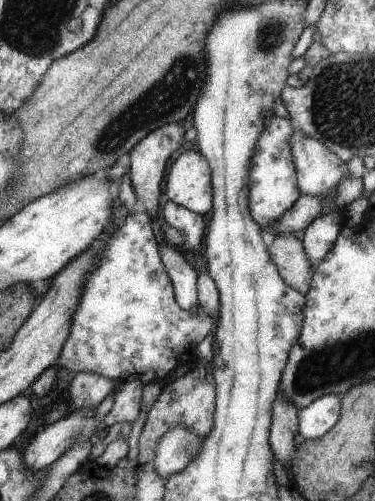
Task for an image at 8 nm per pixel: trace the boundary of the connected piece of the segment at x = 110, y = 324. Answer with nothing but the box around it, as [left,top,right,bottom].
[57,212,217,386]

